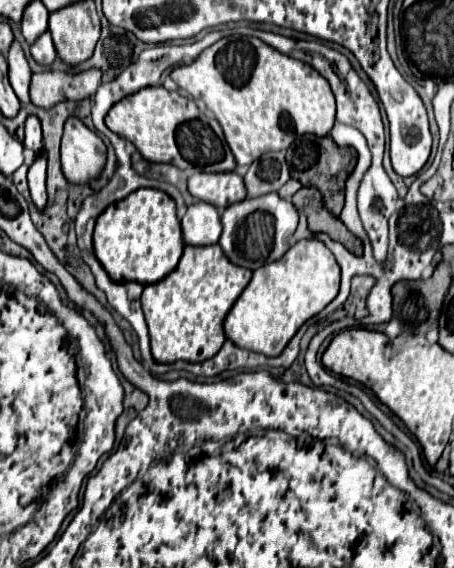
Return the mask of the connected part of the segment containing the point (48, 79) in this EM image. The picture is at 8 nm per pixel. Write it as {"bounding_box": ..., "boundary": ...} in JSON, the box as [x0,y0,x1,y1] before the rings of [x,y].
{"bounding_box":[30,70,102,110],"boundary":[[[88,70],[76,76],[70,76],[64,72],[34,74],[30,84],[30,98],[36,106],[46,110],[66,100],[80,102],[96,94],[100,76],[102,74],[98,74],[98,70]]]}

